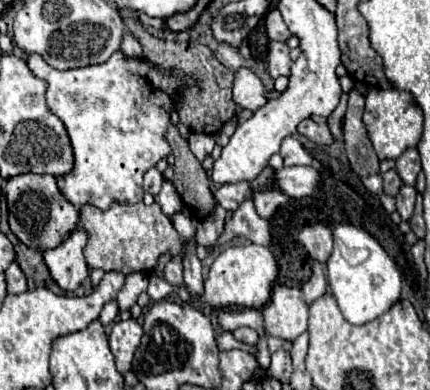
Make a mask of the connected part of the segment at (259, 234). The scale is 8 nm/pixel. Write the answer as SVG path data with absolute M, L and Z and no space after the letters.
M244 200L238 206L238 210L232 214L232 218L226 220L224 232L220 234L220 238L218 238L215 246L224 244L224 242L230 242L236 236L246 236L254 244L270 246L268 222L256 214L256 208L254 208L252 200Z

